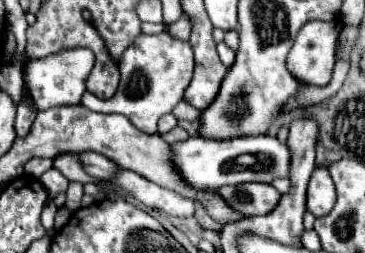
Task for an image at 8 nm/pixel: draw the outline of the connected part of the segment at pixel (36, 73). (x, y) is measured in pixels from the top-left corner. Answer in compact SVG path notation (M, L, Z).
M74 48L74 50L62 50L54 56L42 58L42 60L30 60L24 66L24 82L26 88L36 102L40 110L52 108L52 106L78 106L80 98L86 90L84 80L90 74L94 66L94 54L88 48Z

